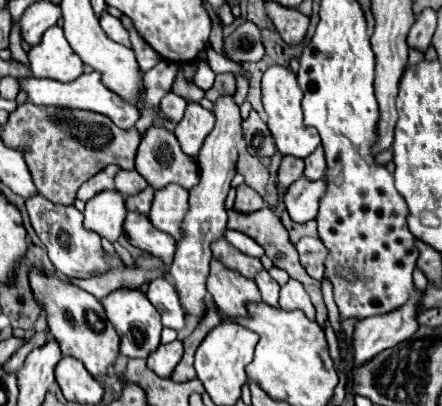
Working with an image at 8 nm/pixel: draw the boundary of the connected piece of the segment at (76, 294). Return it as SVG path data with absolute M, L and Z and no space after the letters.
M30 267L28 271L28 281L32 287L32 293L42 307L42 313L46 315L48 321L48 331L50 335L58 341L62 355L64 357L74 357L84 363L84 367L96 377L102 371L108 371L118 357L118 333L106 319L106 313L102 309L102 303L86 293L84 289L78 289L70 281L62 281L56 277L46 275L38 267Z

